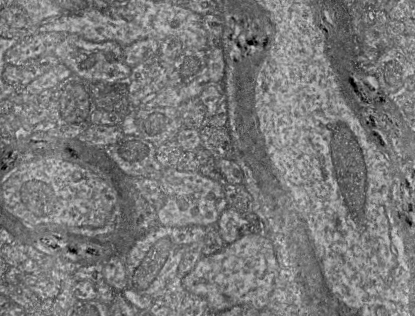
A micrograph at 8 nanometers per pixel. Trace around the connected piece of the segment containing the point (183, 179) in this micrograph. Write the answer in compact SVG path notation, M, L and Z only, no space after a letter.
M167 168L163 170L159 182L165 194L165 203L157 210L157 218L161 226L188 227L197 225L214 227L222 212L228 208L224 194L224 184L226 183L214 181L203 176L200 172L185 172L179 171L176 168Z

